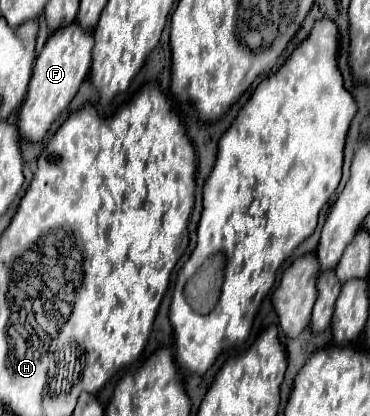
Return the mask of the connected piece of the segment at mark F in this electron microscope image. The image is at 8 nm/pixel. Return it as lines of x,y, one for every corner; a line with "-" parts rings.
72,22
70,26
56,30
48,38
42,52
36,58
28,94
26,94
26,100
24,100
20,116
18,116
18,130
20,130
22,138
26,138
30,142
42,140
42,136
52,126
52,122
68,108
70,100
74,98
80,84
84,82
84,78
90,72
92,46
94,46
92,32
84,30
78,22

